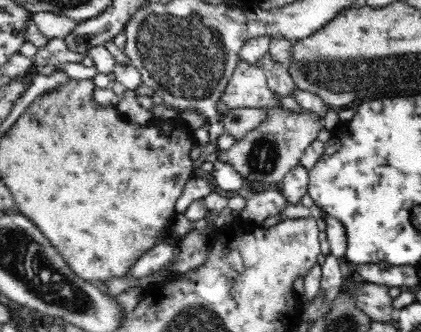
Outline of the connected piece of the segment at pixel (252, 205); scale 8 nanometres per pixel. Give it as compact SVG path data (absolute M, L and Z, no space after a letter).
M278 189L262 190L246 199L246 207L236 213L236 218L261 223L268 217L277 216L286 206L286 200Z

